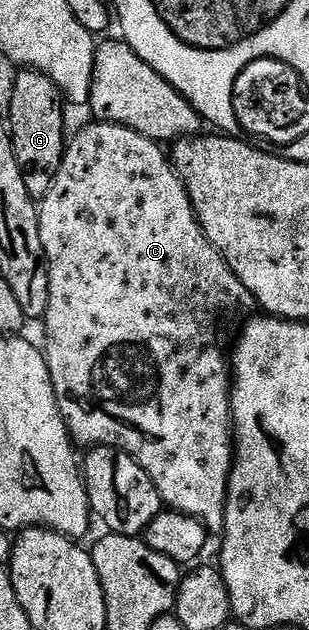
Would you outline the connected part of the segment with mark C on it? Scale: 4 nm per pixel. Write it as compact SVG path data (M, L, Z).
M90 121L87 127L73 132L67 142L66 152L52 189L37 204L40 241L46 254L48 269L48 309L46 326L46 364L52 377L58 408L71 440L83 448L115 447L128 453L152 477L163 504L175 511L182 511L193 519L199 519L207 532L218 533L226 525L226 494L230 470L234 468L234 425L230 418L230 388L232 371L228 366L228 355L221 351L226 339L222 336L222 319L234 319L241 311L255 306L252 293L232 273L224 257L214 248L212 241L199 225L192 201L174 172L171 156L164 152L163 144L115 123Z

